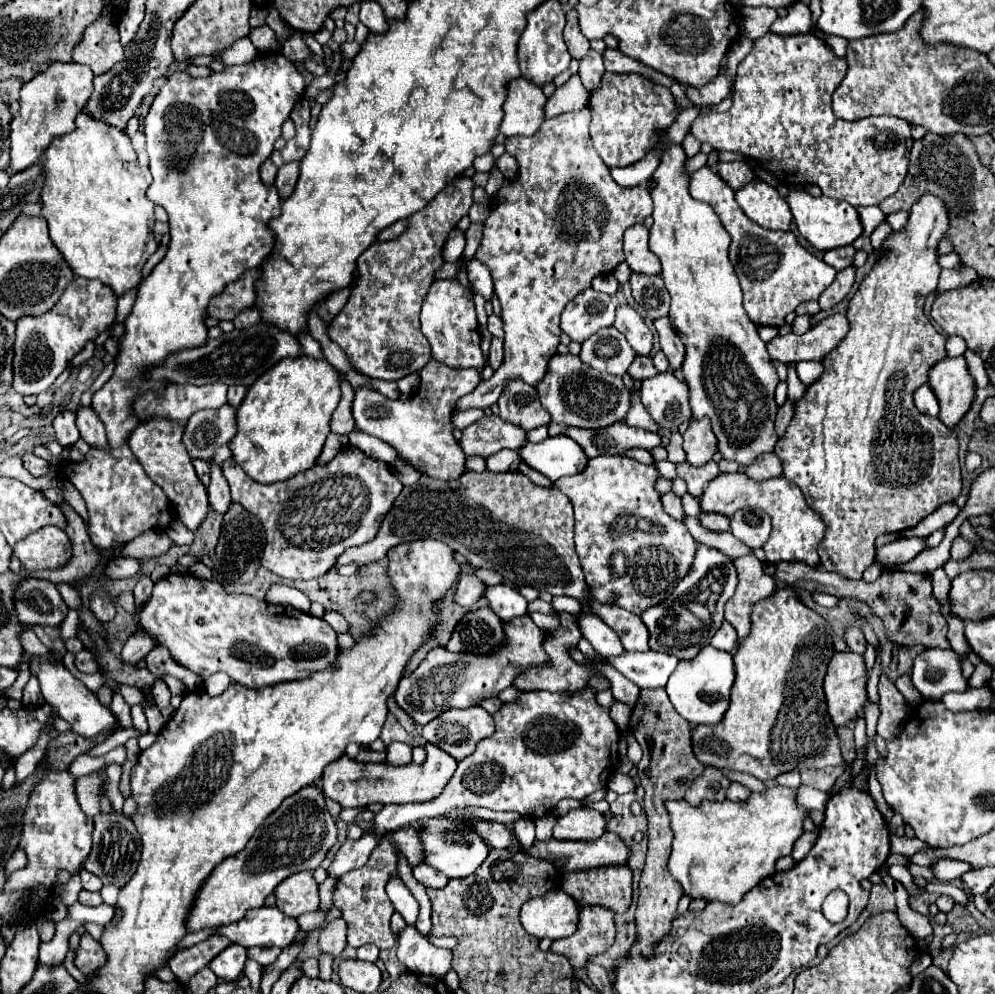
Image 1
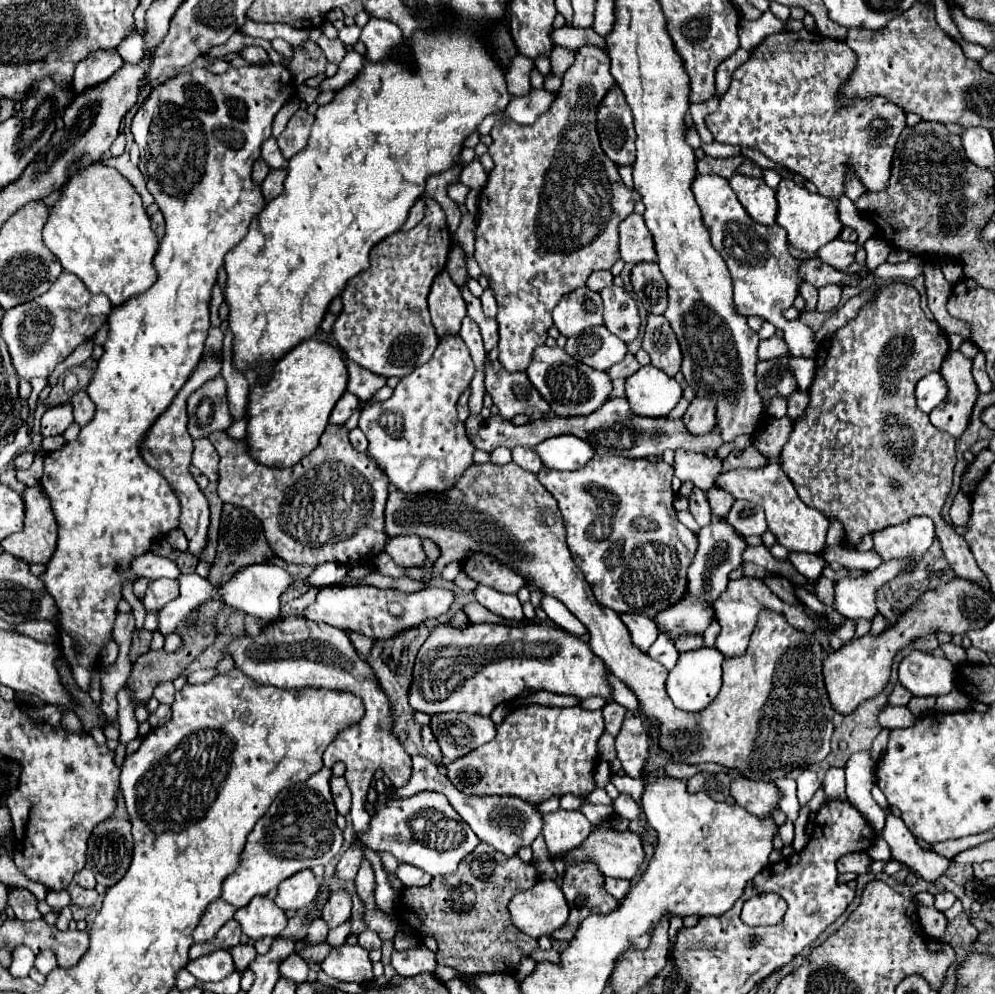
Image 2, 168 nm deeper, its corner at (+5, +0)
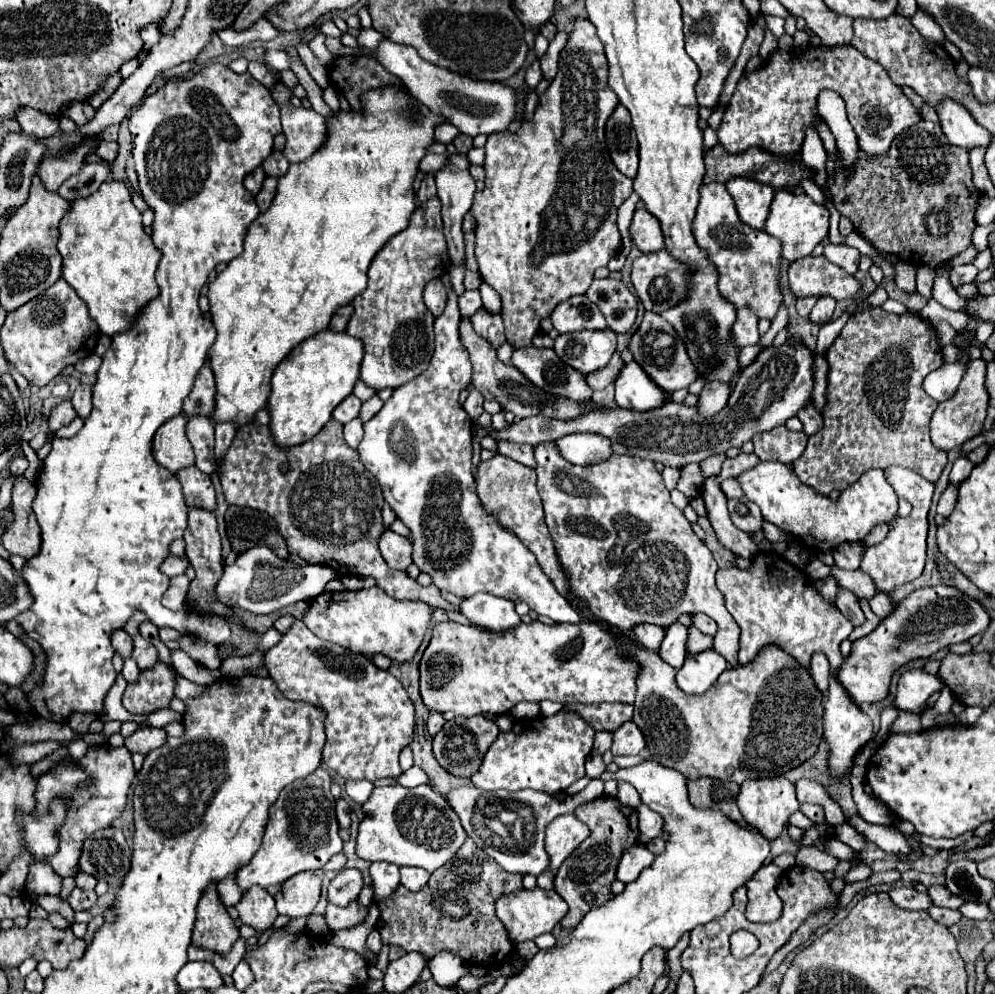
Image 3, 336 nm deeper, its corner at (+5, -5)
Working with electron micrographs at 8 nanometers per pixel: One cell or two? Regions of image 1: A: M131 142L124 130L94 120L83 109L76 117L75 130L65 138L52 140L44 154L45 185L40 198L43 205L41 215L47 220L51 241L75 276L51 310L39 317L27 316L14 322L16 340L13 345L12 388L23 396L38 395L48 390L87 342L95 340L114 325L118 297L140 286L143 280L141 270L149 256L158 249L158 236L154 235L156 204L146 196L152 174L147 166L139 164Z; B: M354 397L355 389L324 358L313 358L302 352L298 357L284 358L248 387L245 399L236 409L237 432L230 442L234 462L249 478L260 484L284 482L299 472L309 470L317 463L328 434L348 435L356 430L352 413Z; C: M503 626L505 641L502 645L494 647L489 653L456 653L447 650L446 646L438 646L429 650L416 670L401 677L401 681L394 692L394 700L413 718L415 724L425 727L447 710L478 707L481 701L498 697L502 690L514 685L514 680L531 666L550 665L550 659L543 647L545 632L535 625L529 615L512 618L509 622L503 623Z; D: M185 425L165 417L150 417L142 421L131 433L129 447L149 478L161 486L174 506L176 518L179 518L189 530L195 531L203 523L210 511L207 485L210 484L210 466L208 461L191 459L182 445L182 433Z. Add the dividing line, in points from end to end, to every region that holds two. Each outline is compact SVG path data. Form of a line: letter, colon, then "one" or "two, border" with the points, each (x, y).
A: two, border (75, 276), (99, 279), (118, 296)
B: two, border (341, 376), (339, 378), (341, 395), (329, 421), (329, 429), (331, 431)
C: one
D: two, border (192, 459), (191, 462), (196, 476), (205, 487)

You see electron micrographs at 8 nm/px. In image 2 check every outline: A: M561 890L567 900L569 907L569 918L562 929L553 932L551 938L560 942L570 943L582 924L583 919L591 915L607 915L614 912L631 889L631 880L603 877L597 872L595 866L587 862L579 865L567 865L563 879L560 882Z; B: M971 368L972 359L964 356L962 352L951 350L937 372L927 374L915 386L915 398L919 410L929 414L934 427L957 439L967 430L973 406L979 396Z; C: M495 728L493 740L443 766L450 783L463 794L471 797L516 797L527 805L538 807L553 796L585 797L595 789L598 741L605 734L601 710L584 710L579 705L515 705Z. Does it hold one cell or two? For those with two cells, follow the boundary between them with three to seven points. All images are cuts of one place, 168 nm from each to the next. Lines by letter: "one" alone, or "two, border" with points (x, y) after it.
A: two, border (603, 877), (601, 887), (619, 900)
B: two, border (937, 370), (946, 386), (946, 392), (944, 399), (929, 415)
C: one

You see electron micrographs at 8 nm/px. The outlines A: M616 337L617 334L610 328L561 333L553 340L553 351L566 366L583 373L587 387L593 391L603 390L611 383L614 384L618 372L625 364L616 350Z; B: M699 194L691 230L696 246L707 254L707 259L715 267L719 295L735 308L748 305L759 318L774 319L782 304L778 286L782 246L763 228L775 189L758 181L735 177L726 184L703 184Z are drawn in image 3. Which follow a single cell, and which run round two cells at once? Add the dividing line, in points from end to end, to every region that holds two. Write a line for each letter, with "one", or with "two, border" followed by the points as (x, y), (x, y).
A: two, border (616, 351), (610, 356), (607, 363), (584, 375)
B: two, border (725, 184), (725, 189), (733, 200), (737, 216), (750, 226), (762, 230)

